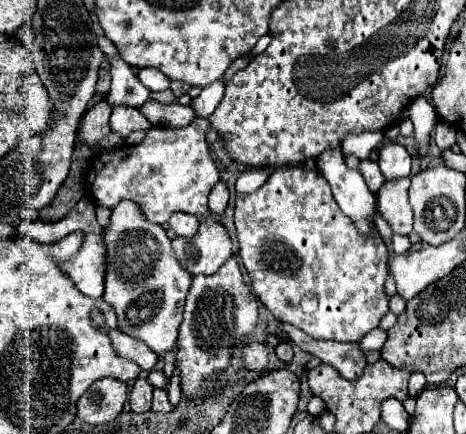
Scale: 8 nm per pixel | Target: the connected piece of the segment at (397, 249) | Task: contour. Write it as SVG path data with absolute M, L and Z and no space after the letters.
M394 234L394 236L392 236L392 252L394 252L394 254L404 254L404 252L408 252L410 246L412 246L412 244L410 244L408 236L400 236L400 234Z

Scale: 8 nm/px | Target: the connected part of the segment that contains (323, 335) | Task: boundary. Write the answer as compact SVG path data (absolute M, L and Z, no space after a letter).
M300 166L274 170L266 184L256 192L236 196L234 222L240 242L238 254L252 278L252 288L276 320L294 324L312 338L356 342L376 328L388 312L388 296L384 290L388 276L388 250L378 232L372 232L370 236L358 234L354 220L344 216L328 182L318 170L306 170Z

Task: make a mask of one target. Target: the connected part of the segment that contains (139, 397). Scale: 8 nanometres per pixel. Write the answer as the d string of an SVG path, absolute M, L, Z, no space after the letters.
M138 378L130 392L130 410L132 412L150 412L152 392L154 392L154 386L146 378Z

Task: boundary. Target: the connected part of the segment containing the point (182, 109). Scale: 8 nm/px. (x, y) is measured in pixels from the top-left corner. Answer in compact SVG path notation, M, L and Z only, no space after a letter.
M148 100L140 106L140 112L152 122L152 126L166 126L166 128L180 128L184 124L190 124L196 118L196 112L192 106L180 106L180 104L160 104L156 100Z

